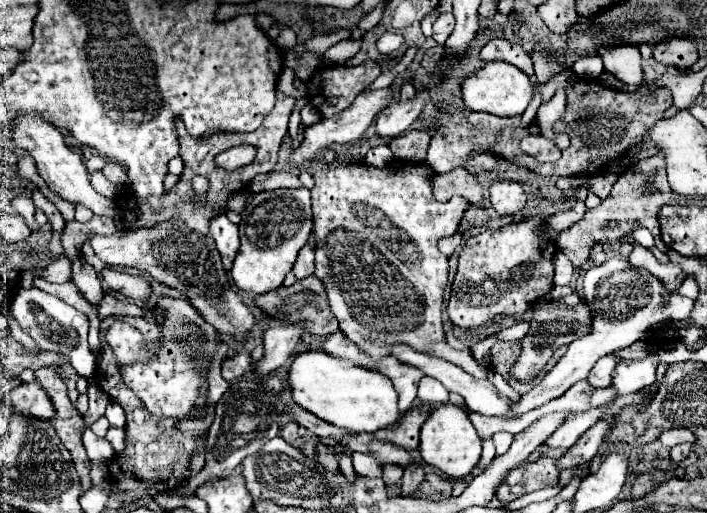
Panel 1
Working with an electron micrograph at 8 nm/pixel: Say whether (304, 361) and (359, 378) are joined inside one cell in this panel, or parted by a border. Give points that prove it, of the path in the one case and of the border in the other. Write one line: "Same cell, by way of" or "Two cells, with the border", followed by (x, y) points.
Same cell, by way of (332, 373)

